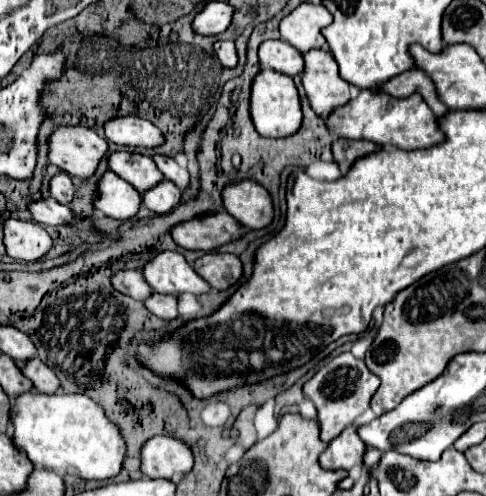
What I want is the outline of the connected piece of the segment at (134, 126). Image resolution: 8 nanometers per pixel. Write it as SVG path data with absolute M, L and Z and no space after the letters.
M118 116L104 124L106 138L122 146L146 146L154 148L164 142L162 132L148 120L138 116Z

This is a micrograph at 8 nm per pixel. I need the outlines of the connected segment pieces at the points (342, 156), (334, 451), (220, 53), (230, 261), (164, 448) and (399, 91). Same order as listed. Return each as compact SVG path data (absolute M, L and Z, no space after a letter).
M342 138L342 140L334 140L334 144L332 144L332 154L334 154L334 162L338 164L340 172L346 174L348 168L352 166L352 162L354 162L356 158L366 156L366 154L378 150L378 148L380 148L378 144L372 144L372 142L366 142L366 140L356 142L356 140L346 140L346 138Z
M348 426L320 454L320 464L326 470L338 470L338 468L350 470L352 466L356 466L356 464L362 462L364 448L366 448L364 442L356 434L356 426Z
M232 40L214 42L214 52L216 52L218 60L222 62L222 66L236 66L238 64L238 56L236 56L236 48L234 48Z
M206 252L204 256L196 258L192 268L214 288L226 290L238 282L242 276L242 264L234 254L222 252Z
M154 436L140 450L140 472L148 478L166 478L184 474L192 468L194 458L188 444L172 436Z
M412 68L408 72L402 72L398 76L392 76L390 80L386 80L380 86L380 90L386 92L386 94L390 94L390 96L394 96L394 98L404 98L404 96L410 96L412 92L418 92L438 118L448 112L448 108L436 98L432 80L428 80L424 76L424 72L418 72L416 68Z

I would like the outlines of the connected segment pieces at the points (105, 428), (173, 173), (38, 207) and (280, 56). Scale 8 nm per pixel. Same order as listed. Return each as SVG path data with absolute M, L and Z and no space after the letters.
M36 390L18 394L12 400L10 422L14 426L12 444L22 450L36 468L76 474L82 480L112 478L122 468L126 452L124 440L118 428L104 416L104 410L86 394L40 394Z
M156 154L152 160L156 162L158 170L160 170L168 180L172 180L178 188L186 188L186 186L188 186L188 180L190 180L188 170L182 168L182 166L178 166L174 158L164 156L164 154Z
M40 198L40 200L30 200L28 202L28 212L32 218L40 224L50 224L50 226L60 226L66 222L72 222L72 210L64 204L58 204L52 198Z
M264 40L258 48L260 68L272 68L296 76L304 68L302 54L284 40Z

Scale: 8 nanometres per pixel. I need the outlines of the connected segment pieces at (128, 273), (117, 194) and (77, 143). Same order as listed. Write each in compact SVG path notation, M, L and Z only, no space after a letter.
M120 270L120 272L114 272L110 280L118 292L122 292L134 300L146 300L152 292L148 288L146 280L140 276L140 270Z
M106 170L96 184L92 204L110 218L128 220L140 208L140 192L136 192L136 188L132 188L114 172Z
M58 126L48 138L48 160L70 176L88 178L94 174L106 148L106 140L90 128Z

